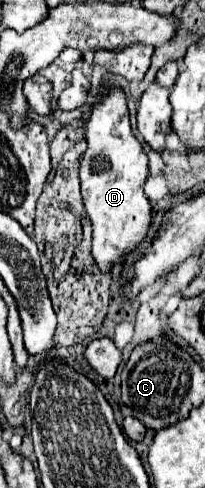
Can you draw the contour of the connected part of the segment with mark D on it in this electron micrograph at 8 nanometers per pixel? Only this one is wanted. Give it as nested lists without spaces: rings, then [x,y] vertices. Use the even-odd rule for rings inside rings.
[[[108,88],[106,96],[94,94],[94,110],[86,126],[86,142],[88,150],[82,156],[80,162],[80,180],[82,180],[82,198],[86,212],[94,226],[94,238],[92,238],[92,258],[98,264],[100,272],[112,274],[116,264],[122,264],[126,254],[130,254],[136,246],[142,244],[142,240],[148,234],[148,228],[152,224],[152,206],[148,198],[144,196],[144,182],[148,178],[148,158],[136,140],[136,136],[130,130],[128,120],[128,108],[126,108],[126,96],[118,88]]]

